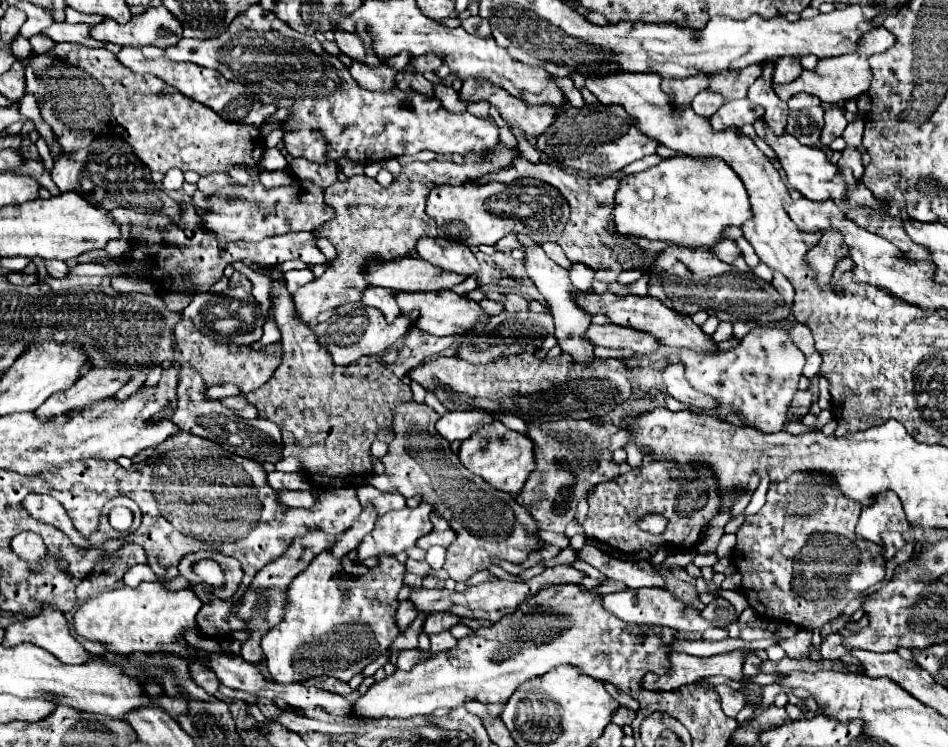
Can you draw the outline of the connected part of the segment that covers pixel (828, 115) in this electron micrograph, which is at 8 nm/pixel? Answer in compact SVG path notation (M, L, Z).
M833 107L833 109L825 111L825 127L821 133L821 143L831 145L833 139L841 137L845 127L847 127L847 119L845 119L845 113L841 107Z

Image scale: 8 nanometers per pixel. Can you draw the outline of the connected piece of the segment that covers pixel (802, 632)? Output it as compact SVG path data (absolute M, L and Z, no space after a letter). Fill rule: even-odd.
M799 629L799 633L795 637L785 639L779 645L787 651L787 657L791 657L791 659L803 659L803 657L811 655L811 651L809 651L811 641L813 641L811 639L811 631L809 629Z

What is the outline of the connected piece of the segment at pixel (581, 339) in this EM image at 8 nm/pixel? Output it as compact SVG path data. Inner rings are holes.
M517 235L517 237L527 247L525 249L525 267L527 267L527 273L533 279L533 283L537 285L537 289L541 291L541 295L545 297L545 301L549 303L551 315L555 319L555 335L573 335L571 339L567 339L567 337L559 337L557 339L561 351L569 353L577 363L591 363L593 355L585 355L583 353L583 351L593 351L593 345L591 345L589 337L585 335L587 327L591 325L591 315L587 315L587 311L583 311L575 303L575 295L581 295L581 291L577 287L573 287L573 283L569 281L569 271L559 267L557 263L553 263L539 245L535 245L527 235Z

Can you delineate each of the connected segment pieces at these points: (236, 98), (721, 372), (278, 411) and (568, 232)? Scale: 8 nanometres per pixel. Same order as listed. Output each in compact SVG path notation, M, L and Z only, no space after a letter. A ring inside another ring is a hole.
M123 47L121 53L117 55L117 59L129 67L133 73L153 73L157 77L161 77L165 83L177 87L183 95L191 97L193 101L199 101L207 107L211 107L215 113L219 113L223 119L235 121L235 123L249 123L255 127L261 127L271 115L275 115L277 107L275 105L265 105L259 97L255 97L253 93L249 93L243 85L239 83L231 83L227 81L221 73L213 71L213 69L205 69L199 67L195 63L173 63L165 57L157 57L157 59L147 59L141 49L135 47Z
M757 327L751 331L737 347L721 353L695 353L691 349L681 349L681 361L685 365L687 381L701 393L707 393L719 401L719 405L729 405L737 411L739 417L753 423L755 429L763 433L777 433L783 431L787 423L787 407L797 393L797 383L801 377L801 369L805 365L805 355L793 345L787 331L777 327Z
M263 267L263 271L271 277L269 295L273 301L273 315L281 331L283 361L271 381L257 391L275 391L273 421L281 427L285 445L283 453L285 457L299 457L303 461L305 475L307 471L321 471L319 475L311 475L315 485L331 483L337 477L361 483L373 471L369 459L371 443L378 439L388 442L394 438L389 428L393 409L401 401L411 401L413 393L405 381L381 367L381 361L373 357L361 357L351 367L333 365L331 355L319 345L319 337L313 329L295 317L295 303L291 301L283 273L275 267Z
M523 157L515 159L511 167L501 169L497 173L491 173L475 183L483 185L489 181L501 181L501 183L509 183L513 179L519 177L535 177L541 179L553 187L557 187L563 197L569 201L571 207L571 217L569 223L565 225L565 231L561 235L561 239L557 241L561 245L561 249L565 251L567 259L573 263L583 263L587 267L591 267L595 271L593 277L593 289L603 293L607 289L609 283L613 283L621 271L631 269L635 265L641 265L641 251L637 247L633 247L623 235L619 233L609 233L607 223L611 219L613 213L613 195L619 187L619 179L615 177L607 177L607 179L589 179L589 177L581 177L581 175L573 175L563 171L557 163L529 163Z

